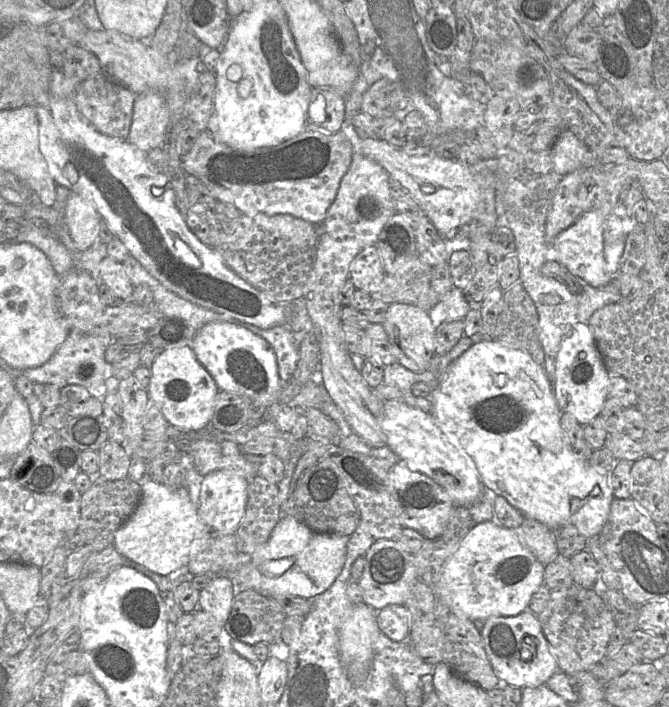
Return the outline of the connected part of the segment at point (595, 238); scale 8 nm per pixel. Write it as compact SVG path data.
M592 208L583 213L573 225L561 232L549 244L554 252L555 260L571 274L583 279L594 288L603 287L613 281L613 277L606 270L604 256L604 226L607 217L599 208Z

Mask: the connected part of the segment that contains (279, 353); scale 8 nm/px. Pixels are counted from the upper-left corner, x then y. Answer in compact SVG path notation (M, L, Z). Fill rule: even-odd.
M290 320L285 324L268 329L261 329L249 324L241 324L256 335L263 338L273 349L278 365L278 373L282 382L292 377L299 359L299 344L302 336L295 335L290 329Z

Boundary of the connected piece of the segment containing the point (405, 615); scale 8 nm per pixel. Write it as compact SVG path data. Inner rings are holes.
M389 605L376 613L380 631L394 642L405 642L410 637L411 616L406 605Z

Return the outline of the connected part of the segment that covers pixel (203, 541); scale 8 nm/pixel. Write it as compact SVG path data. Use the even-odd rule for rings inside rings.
M147 476L139 483L142 490L140 503L115 532L115 549L130 563L166 576L171 581L189 577L188 564L191 558L206 548L210 529L200 519L197 506L187 494L178 494Z

